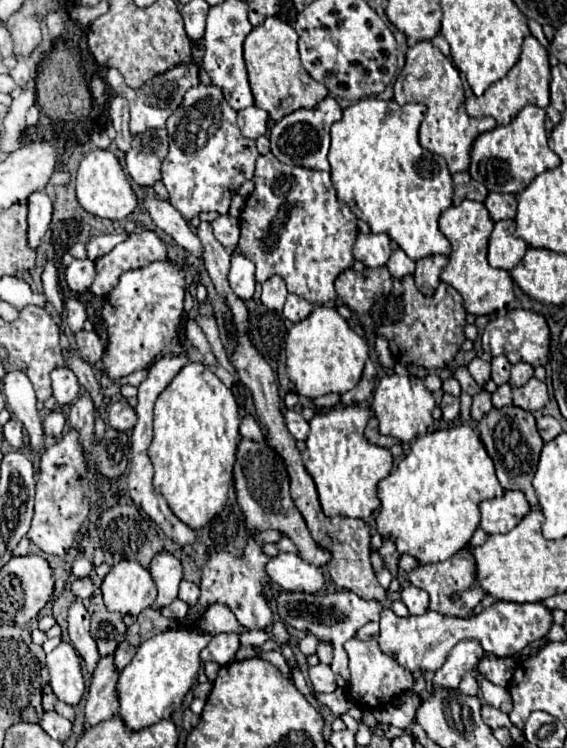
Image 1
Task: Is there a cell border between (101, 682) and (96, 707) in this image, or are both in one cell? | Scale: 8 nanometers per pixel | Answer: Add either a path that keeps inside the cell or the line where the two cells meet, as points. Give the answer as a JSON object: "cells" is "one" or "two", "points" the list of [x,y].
{"cells":"one","points":[[93,698]]}

